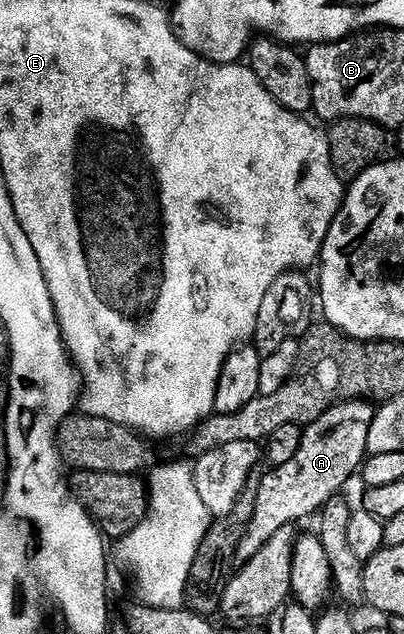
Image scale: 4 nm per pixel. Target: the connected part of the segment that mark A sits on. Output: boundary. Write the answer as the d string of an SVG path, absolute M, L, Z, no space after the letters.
M351 399L344 403L335 403L328 407L321 416L308 424L301 432L299 441L299 453L287 461L287 465L266 470L266 475L262 477L261 483L256 484L257 496L255 497L255 513L251 517L251 525L247 525L247 533L243 541L239 541L237 550L237 563L242 564L251 561L275 533L284 527L297 525L300 519L305 519L308 515L316 516L321 508L332 499L338 498L341 490L349 483L349 478L356 476L361 470L361 464L367 458L367 435L371 430L371 423L374 417L375 407L372 402L363 399Z

